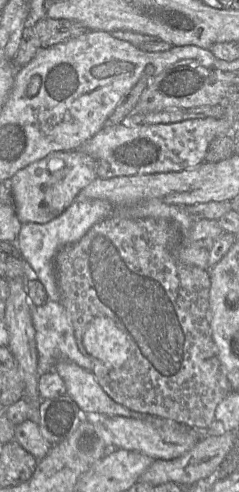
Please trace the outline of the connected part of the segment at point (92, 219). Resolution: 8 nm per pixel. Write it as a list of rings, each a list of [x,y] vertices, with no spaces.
[[[75,199],[59,216],[45,224],[23,223],[18,234],[16,245],[23,257],[37,276],[47,293],[49,301],[59,302],[60,294],[56,280],[54,257],[65,245],[79,241],[97,222],[114,214],[114,207],[106,200]]]

